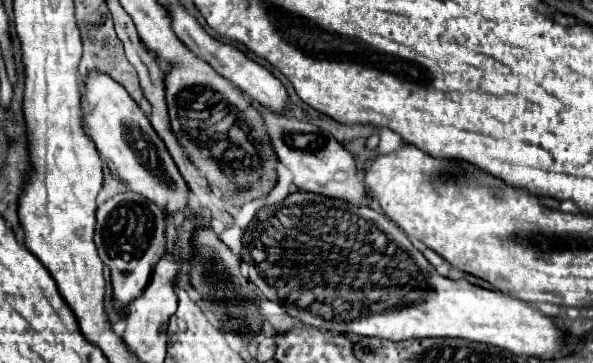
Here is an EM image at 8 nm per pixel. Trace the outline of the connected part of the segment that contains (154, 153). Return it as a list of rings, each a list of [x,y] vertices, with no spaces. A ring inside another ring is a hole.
[[[91,73],[87,83],[85,83],[85,99],[89,105],[89,111],[83,115],[83,127],[87,129],[89,137],[93,137],[99,153],[107,159],[109,169],[113,175],[119,175],[119,179],[127,185],[129,191],[153,201],[157,207],[163,207],[167,215],[173,215],[177,211],[185,211],[189,205],[189,185],[183,179],[183,175],[179,173],[173,157],[169,155],[163,139],[157,135],[157,131],[151,127],[149,119],[145,117],[145,113],[141,111],[141,107],[131,99],[131,95],[125,91],[123,85],[119,85],[117,81],[113,81],[109,75],[105,73]]]

